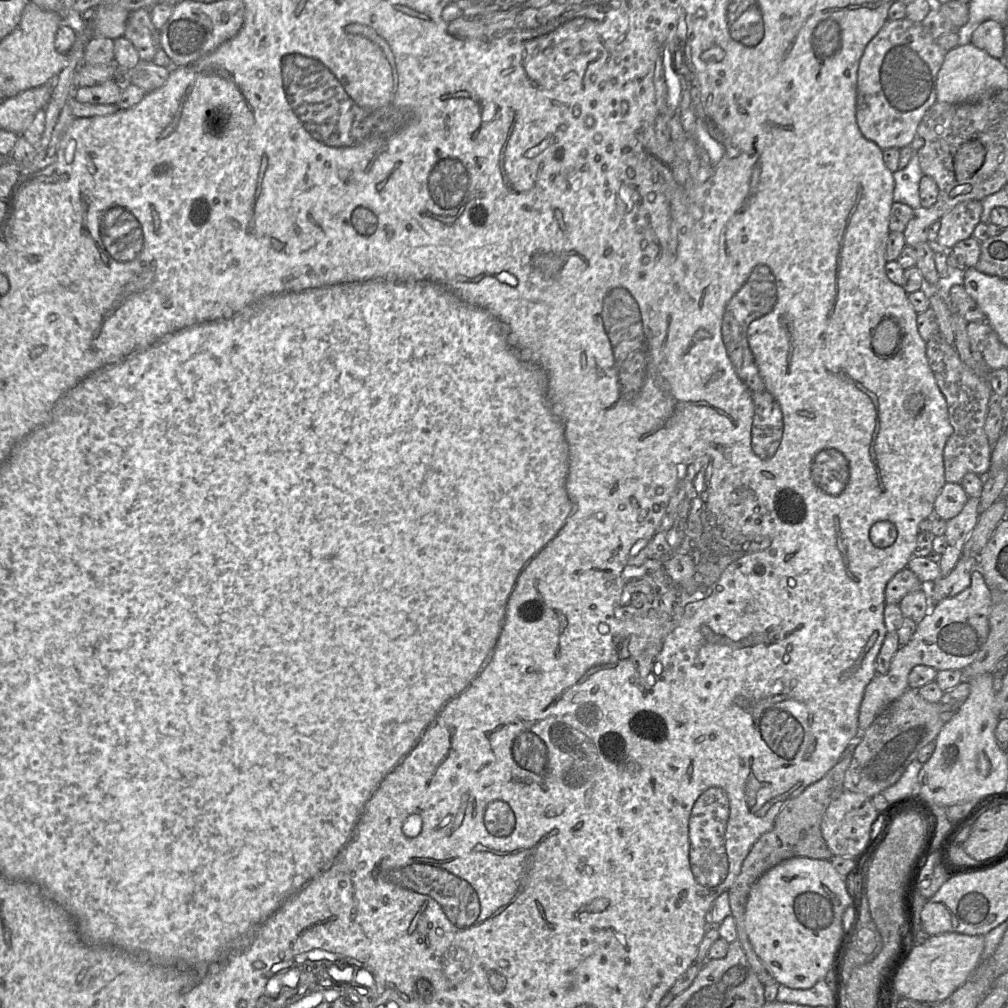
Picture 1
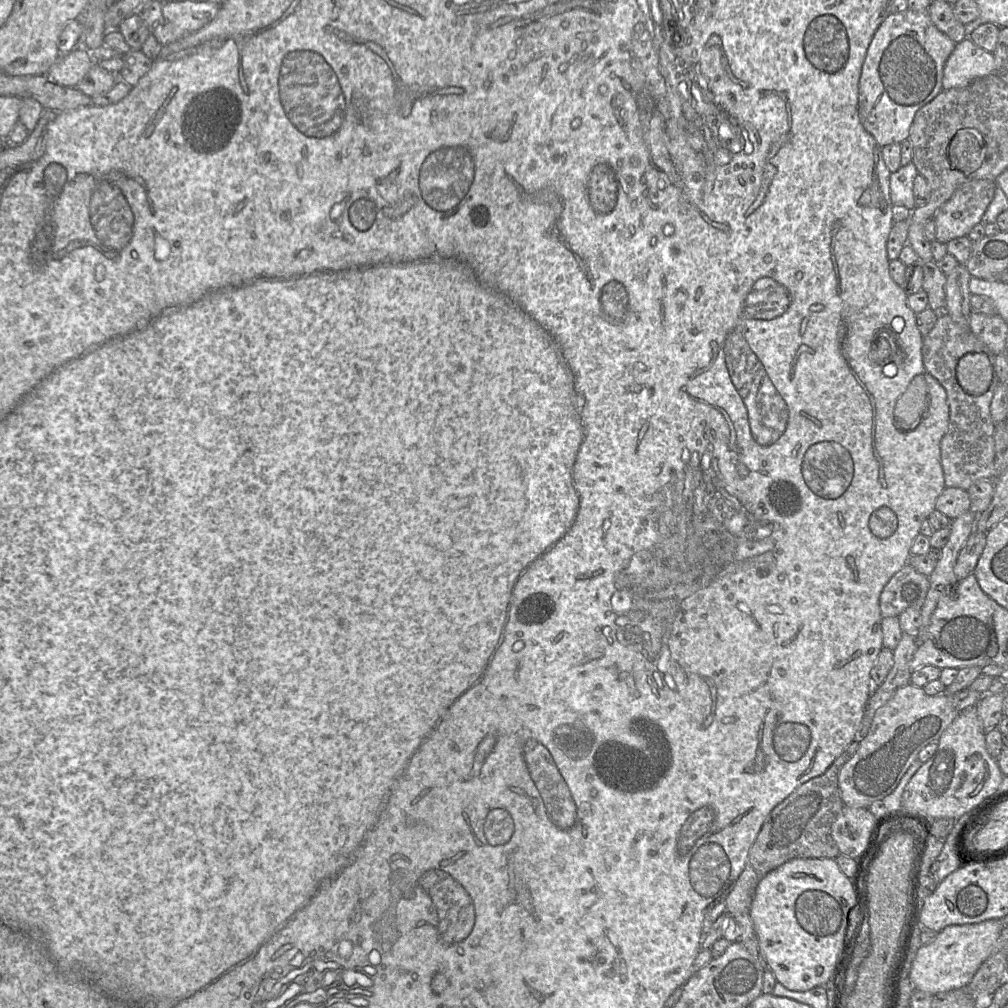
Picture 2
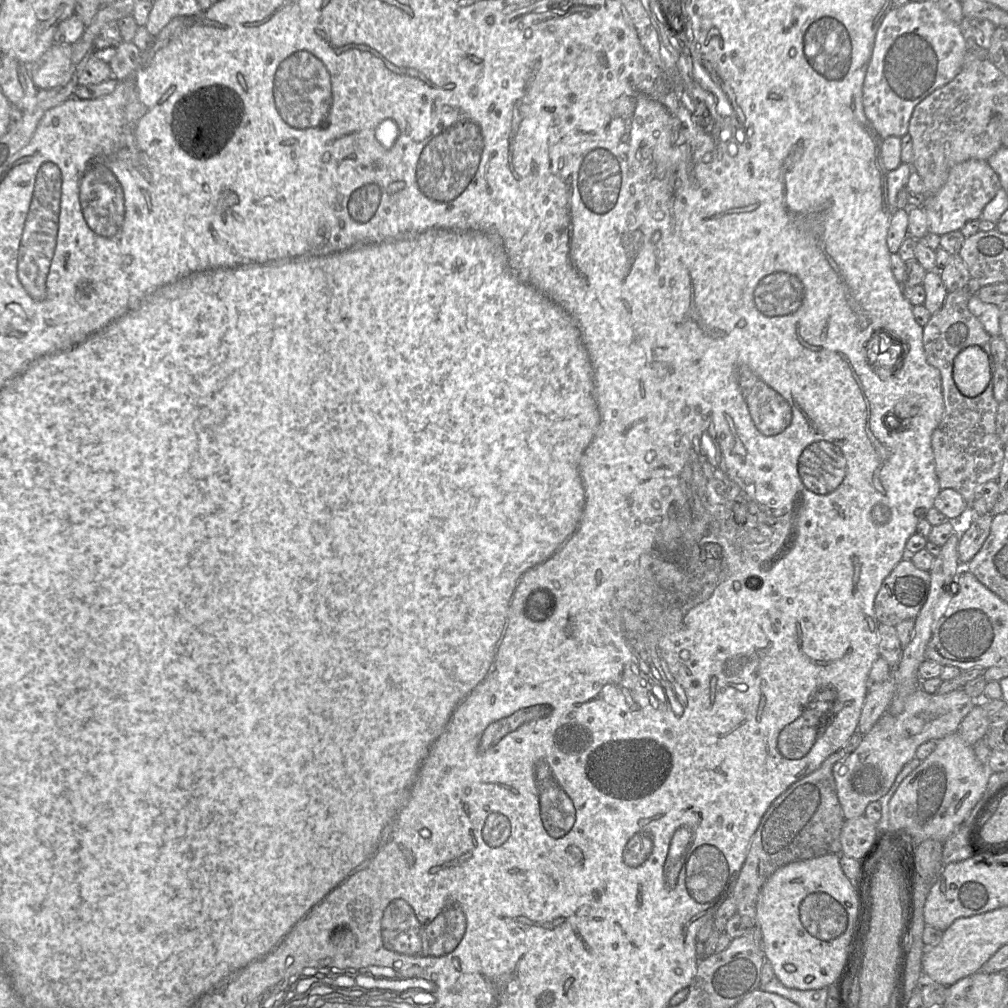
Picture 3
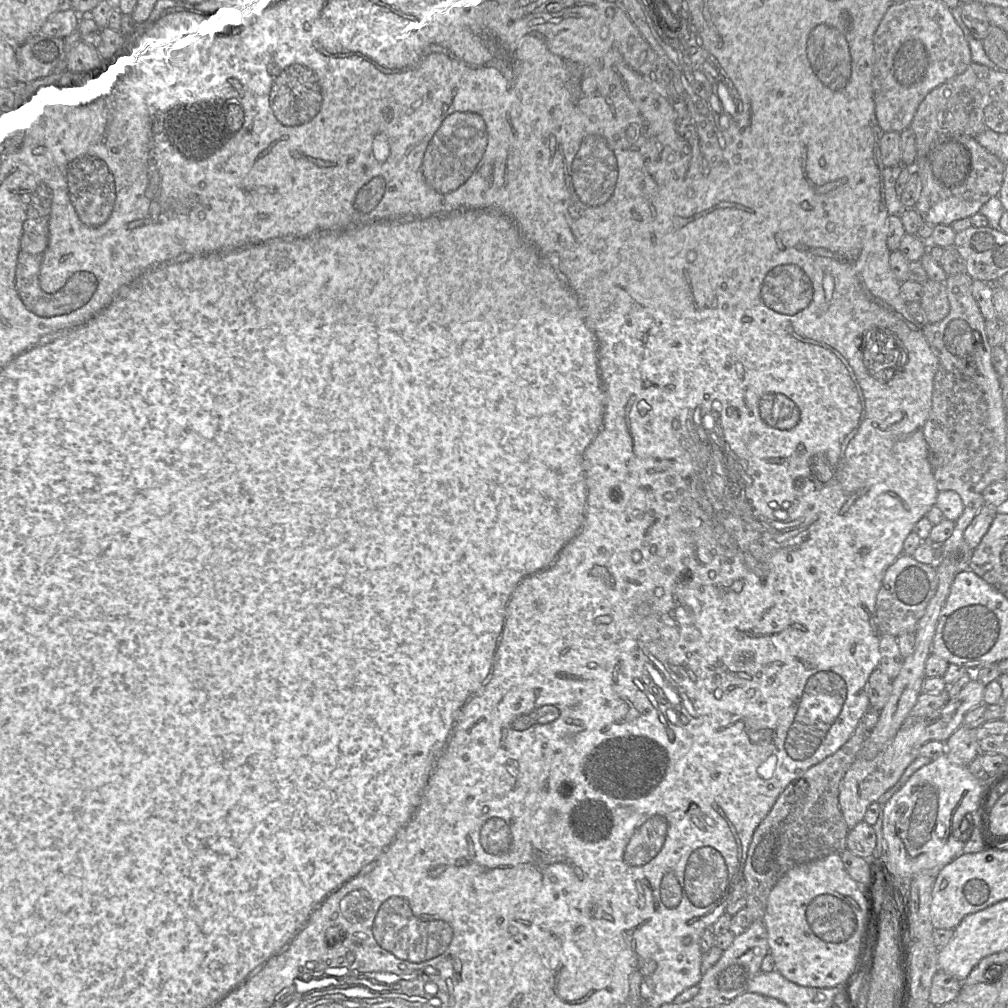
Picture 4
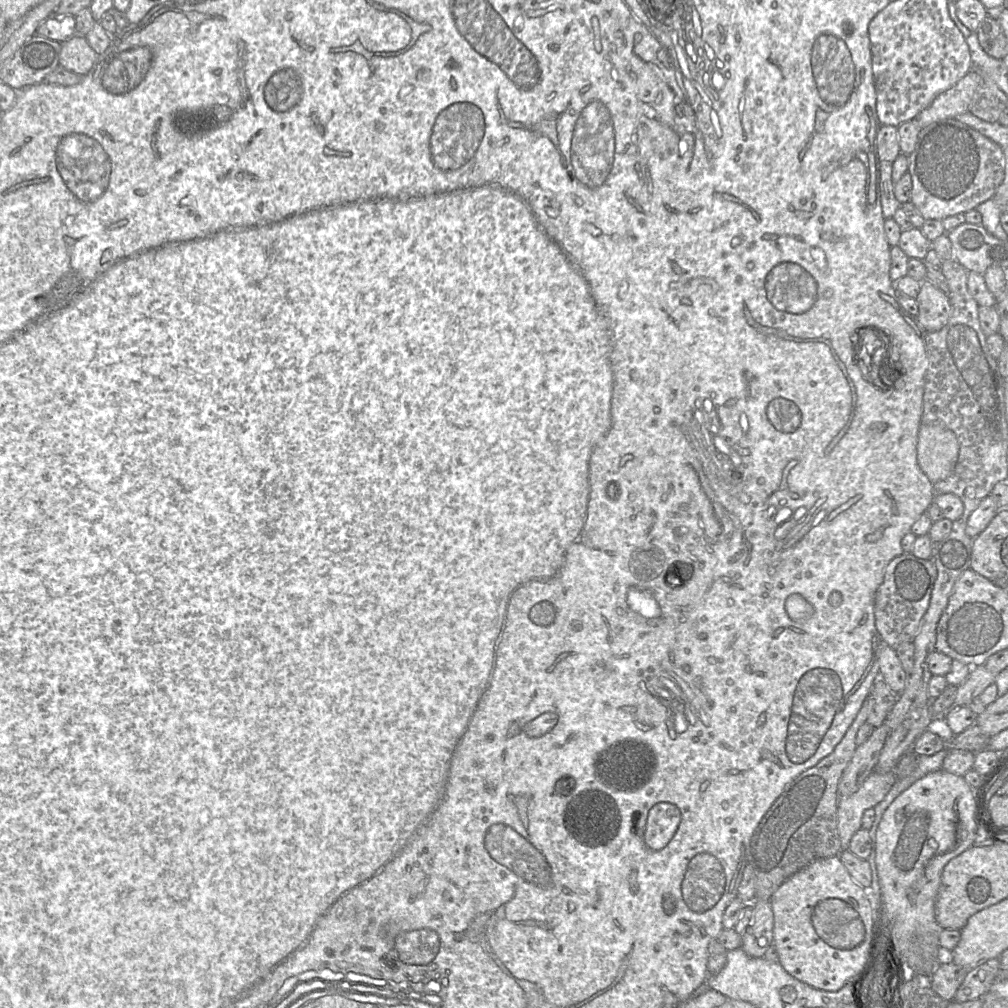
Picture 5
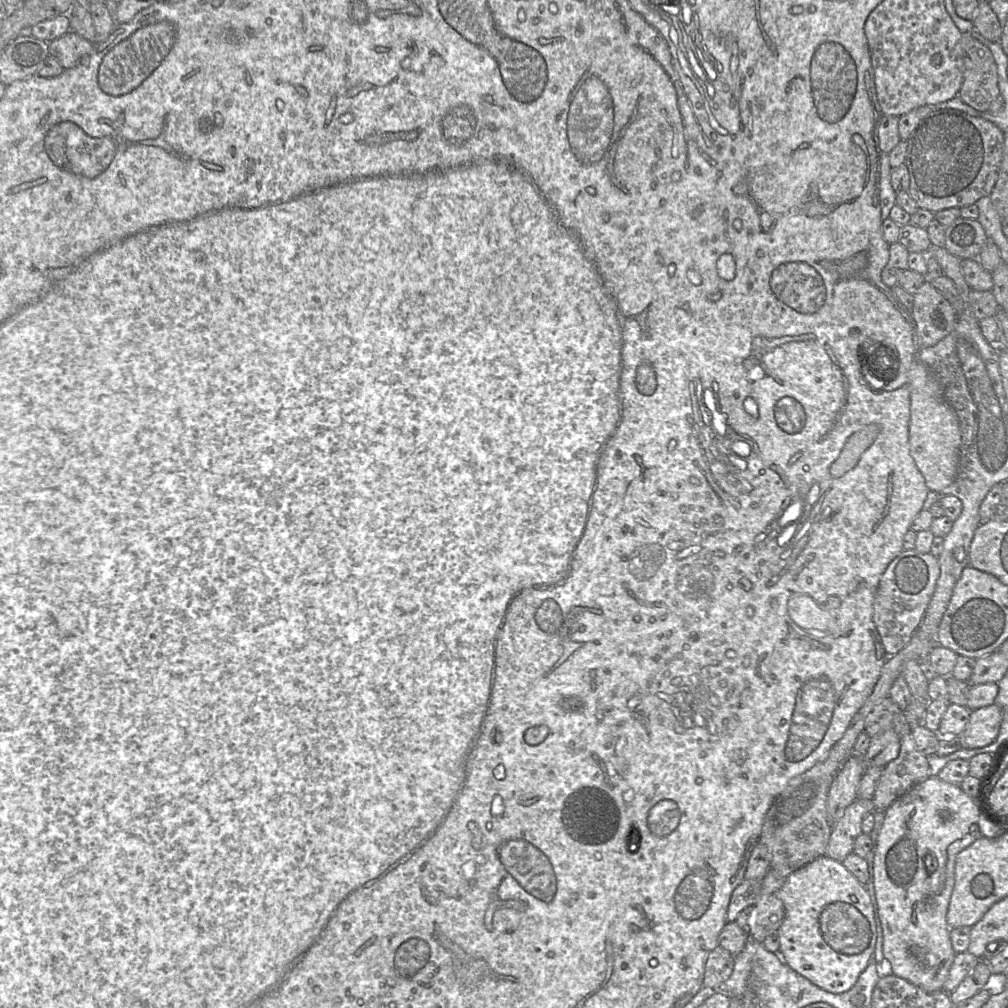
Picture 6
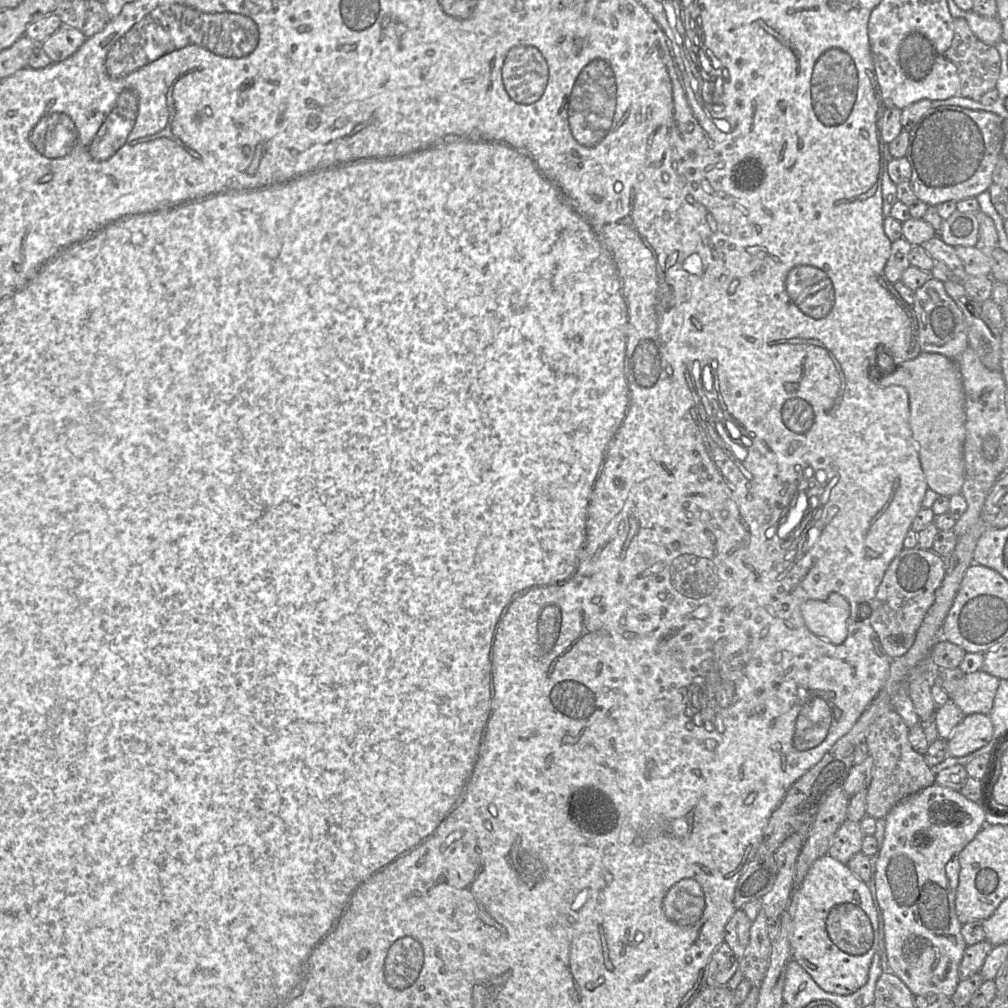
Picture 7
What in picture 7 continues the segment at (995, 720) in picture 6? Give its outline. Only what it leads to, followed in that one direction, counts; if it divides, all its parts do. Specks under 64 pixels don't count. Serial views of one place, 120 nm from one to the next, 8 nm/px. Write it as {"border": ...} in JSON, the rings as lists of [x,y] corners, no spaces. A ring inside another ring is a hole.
{"border":[[[966,715],[947,739],[947,757],[962,757],[986,746],[992,739],[994,726],[989,715]]]}

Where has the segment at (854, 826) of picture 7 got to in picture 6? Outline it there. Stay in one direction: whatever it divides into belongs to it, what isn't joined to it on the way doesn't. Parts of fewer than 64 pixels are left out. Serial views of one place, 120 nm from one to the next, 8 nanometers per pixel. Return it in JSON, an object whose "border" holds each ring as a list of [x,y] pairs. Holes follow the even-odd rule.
{"border":[[[856,799],[851,803],[843,816],[833,824],[826,856],[842,863],[853,852],[854,842],[862,833],[864,817],[874,811],[872,799]]]}

